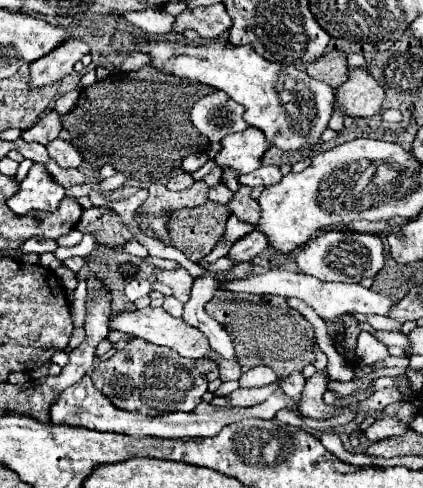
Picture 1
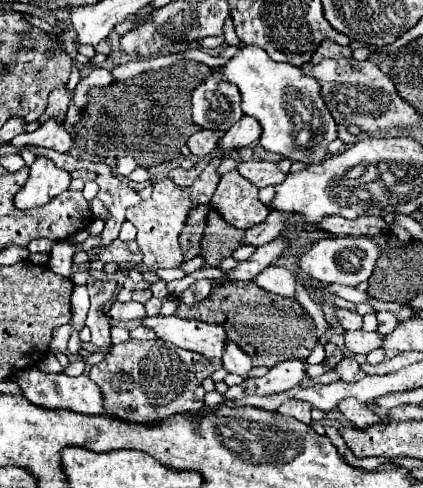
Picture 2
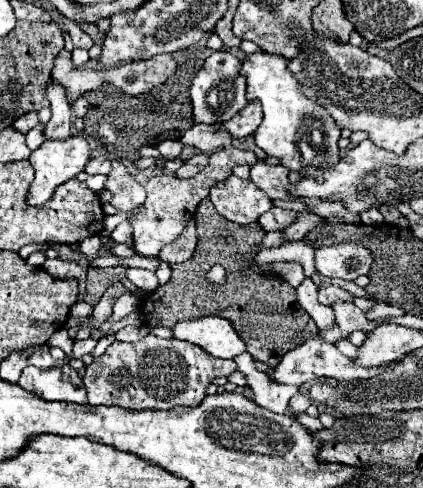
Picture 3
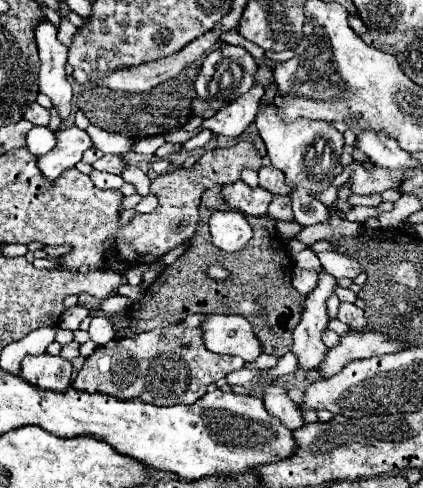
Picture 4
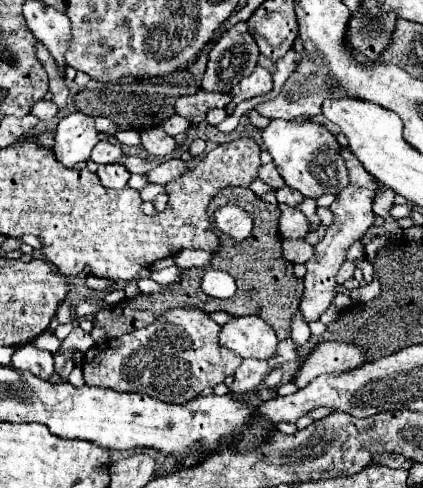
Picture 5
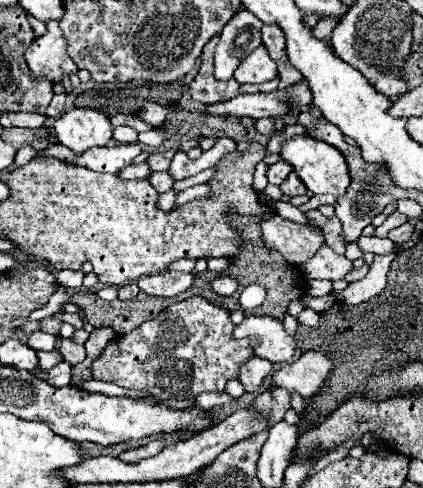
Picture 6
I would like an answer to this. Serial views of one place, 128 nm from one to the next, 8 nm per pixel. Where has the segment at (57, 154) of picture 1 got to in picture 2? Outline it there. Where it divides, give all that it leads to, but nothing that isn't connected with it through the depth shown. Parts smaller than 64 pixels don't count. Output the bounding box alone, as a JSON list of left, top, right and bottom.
[8,118,74,152]

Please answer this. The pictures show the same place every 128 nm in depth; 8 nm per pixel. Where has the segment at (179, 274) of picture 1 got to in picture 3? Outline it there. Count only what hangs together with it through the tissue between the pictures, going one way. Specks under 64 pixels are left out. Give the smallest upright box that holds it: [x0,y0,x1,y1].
[132,146,258,256]

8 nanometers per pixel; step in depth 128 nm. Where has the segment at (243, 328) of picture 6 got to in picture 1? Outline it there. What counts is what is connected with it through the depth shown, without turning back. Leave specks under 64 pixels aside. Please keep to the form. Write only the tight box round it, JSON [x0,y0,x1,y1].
[110,308,210,358]

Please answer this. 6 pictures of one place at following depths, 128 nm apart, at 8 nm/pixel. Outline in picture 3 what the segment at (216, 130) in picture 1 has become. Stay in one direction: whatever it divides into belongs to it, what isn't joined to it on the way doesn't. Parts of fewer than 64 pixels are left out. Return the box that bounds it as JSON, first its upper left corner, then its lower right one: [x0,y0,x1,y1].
[190,50,248,124]

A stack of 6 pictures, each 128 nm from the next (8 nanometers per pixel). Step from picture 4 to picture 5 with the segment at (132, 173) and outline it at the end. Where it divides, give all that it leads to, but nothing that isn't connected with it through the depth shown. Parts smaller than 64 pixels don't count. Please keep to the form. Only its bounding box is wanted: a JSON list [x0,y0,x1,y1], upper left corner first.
[148,158,188,184]

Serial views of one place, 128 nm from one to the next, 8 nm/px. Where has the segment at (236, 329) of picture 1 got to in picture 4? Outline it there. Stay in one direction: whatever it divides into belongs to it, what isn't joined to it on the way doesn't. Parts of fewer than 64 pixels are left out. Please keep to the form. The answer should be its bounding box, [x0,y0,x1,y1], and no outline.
[116,184,302,358]

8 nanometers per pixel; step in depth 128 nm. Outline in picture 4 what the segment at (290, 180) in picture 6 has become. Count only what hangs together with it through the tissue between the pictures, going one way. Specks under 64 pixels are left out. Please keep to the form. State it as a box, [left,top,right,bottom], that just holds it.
[268,196,294,220]

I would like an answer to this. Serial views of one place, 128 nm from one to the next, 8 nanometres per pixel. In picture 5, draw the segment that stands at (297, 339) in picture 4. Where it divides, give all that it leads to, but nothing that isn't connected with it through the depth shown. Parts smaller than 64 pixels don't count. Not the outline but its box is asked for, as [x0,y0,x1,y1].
[300,152,380,322]

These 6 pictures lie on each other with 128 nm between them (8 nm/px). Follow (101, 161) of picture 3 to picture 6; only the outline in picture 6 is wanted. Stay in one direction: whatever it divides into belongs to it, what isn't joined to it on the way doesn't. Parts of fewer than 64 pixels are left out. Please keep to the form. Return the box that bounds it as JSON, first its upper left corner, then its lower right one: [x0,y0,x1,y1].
[148,150,176,170]

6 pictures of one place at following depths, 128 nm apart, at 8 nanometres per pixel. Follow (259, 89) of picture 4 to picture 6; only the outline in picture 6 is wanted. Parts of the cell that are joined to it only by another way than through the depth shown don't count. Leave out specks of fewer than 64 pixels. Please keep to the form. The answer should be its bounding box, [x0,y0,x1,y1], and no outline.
[234,46,276,84]

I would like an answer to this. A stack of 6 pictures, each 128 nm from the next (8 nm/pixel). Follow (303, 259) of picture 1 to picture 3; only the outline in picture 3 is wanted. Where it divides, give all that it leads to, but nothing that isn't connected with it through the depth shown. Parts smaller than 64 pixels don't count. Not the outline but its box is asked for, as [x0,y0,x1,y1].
[316,244,372,280]

